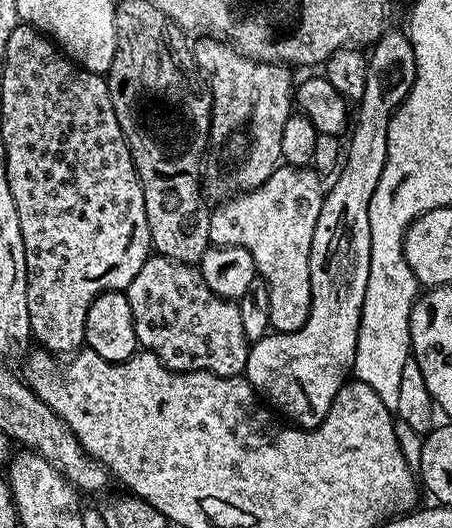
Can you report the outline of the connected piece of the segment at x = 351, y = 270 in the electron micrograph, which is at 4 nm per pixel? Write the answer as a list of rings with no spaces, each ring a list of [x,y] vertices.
[[[407,33],[383,34],[367,55],[367,69],[365,91],[359,100],[357,112],[356,109],[354,112],[354,125],[347,135],[346,153],[332,187],[327,187],[322,200],[322,212],[318,212],[318,224],[314,228],[314,240],[310,244],[310,284],[313,297],[310,300],[308,322],[302,324],[302,328],[295,330],[291,336],[261,338],[258,344],[251,347],[250,360],[244,369],[244,374],[250,379],[252,389],[257,395],[273,411],[284,410],[288,417],[285,419],[291,420],[300,428],[322,424],[326,412],[330,412],[334,396],[338,396],[341,386],[356,364],[356,337],[366,296],[366,280],[370,280],[370,196],[374,196],[374,188],[378,188],[378,180],[382,180],[382,168],[386,168],[388,125],[396,109],[412,91],[416,80],[416,57]]]

